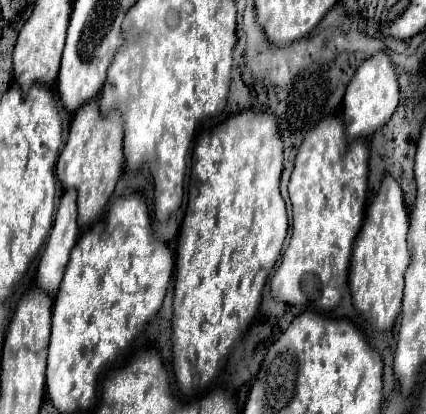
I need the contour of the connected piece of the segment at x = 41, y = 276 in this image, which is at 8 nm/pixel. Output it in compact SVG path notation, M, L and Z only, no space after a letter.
M64 191L36 271L36 285L52 297L58 293L64 269L70 259L70 251L78 241L78 233L80 229L76 221L76 191Z

